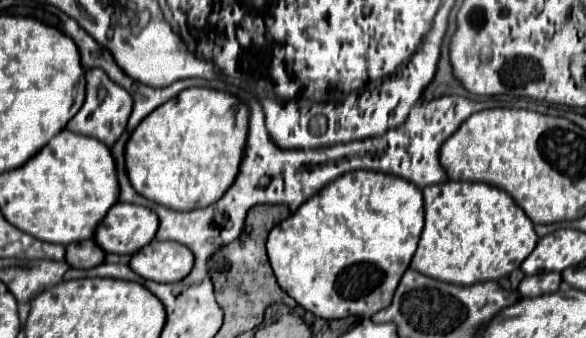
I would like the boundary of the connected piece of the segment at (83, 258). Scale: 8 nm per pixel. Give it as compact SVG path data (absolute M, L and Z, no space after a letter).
M95 241L71 243L67 245L67 263L75 269L93 269L105 261L105 253L95 245Z

